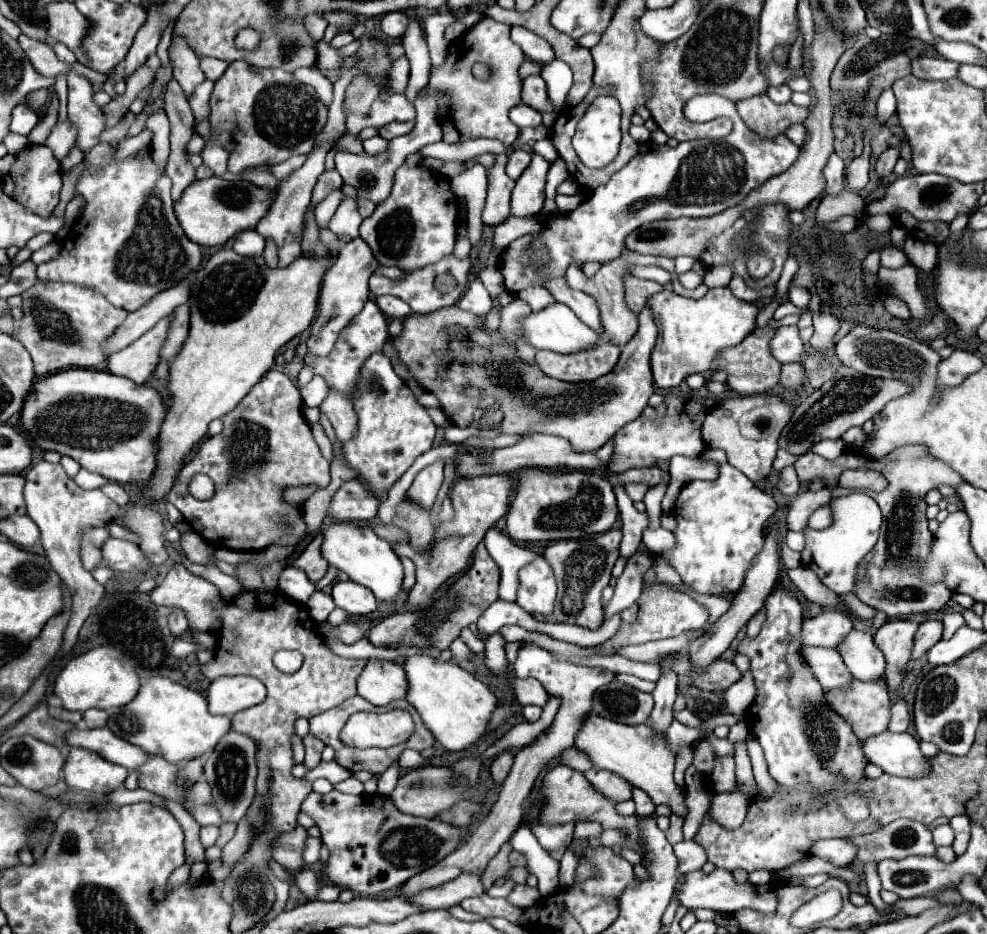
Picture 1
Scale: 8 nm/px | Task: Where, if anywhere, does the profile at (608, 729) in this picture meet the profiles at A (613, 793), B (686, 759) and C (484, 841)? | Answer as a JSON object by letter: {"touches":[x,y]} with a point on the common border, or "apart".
{"A":{"touches":[616,774]},"B":{"touches":[673,774]},"C":{"touches":[580,729]}}

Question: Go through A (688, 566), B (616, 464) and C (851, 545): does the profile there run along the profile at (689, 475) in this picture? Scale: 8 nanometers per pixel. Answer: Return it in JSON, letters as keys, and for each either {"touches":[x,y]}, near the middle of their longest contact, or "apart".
{"A":{"touches":[691,482]},"B":{"touches":[683,456]},"C":"apart"}

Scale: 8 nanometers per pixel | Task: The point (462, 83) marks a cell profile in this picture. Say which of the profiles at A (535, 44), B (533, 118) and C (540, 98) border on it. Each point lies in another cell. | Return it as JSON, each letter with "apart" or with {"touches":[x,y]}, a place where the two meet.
{"A":{"touches":[516,42]},"B":{"touches":[510,118]},"C":{"touches":[521,91]}}

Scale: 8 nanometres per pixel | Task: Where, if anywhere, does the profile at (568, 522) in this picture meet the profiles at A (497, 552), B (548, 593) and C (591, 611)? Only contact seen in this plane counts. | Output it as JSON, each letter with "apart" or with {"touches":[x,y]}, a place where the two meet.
{"A":{"touches":[510,537]},"B":"apart","C":{"touches":[581,539]}}

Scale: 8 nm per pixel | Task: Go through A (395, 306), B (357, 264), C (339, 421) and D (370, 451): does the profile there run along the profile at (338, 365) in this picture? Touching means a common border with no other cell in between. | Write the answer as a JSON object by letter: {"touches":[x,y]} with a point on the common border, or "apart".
{"A":{"touches":[379,308]},"B":{"touches":[340,331]},"C":{"touches":[342,393]},"D":{"touches":[359,374]}}

